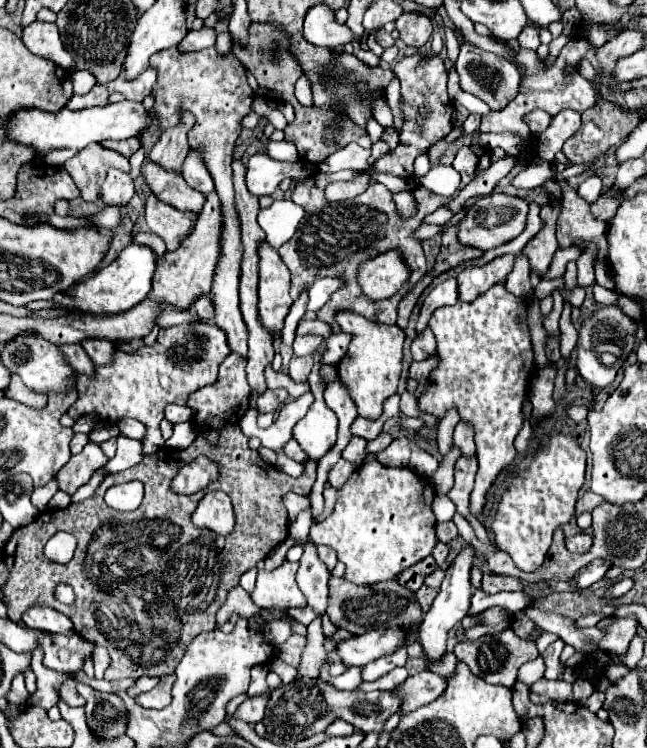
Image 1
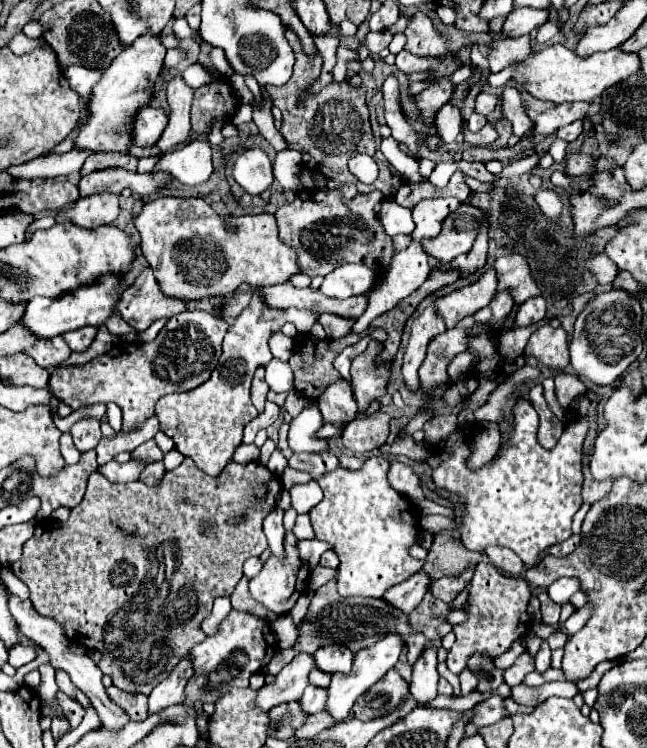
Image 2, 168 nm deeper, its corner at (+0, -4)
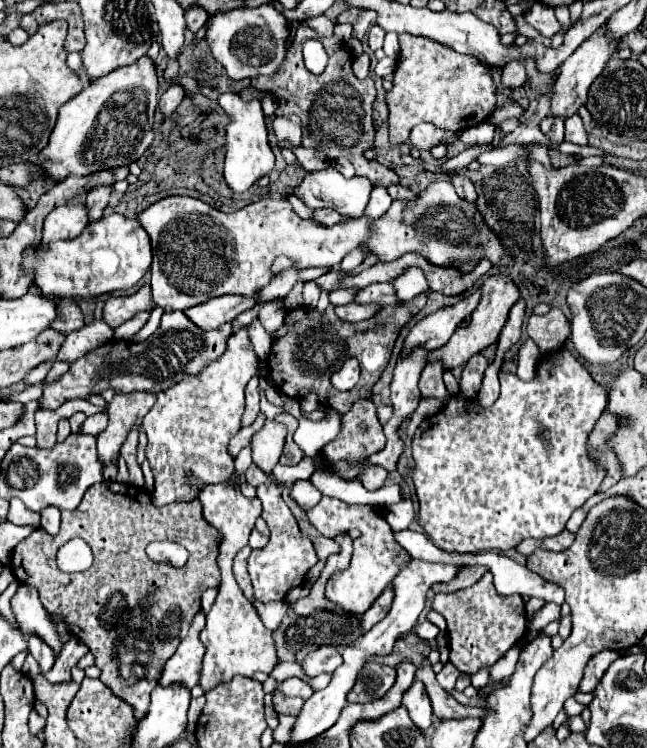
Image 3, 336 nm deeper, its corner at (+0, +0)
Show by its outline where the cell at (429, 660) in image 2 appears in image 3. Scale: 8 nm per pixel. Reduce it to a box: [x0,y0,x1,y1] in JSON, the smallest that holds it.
[402,680,432,732]

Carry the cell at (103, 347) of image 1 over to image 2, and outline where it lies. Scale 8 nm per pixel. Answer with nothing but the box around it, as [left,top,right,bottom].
[62,326,96,352]

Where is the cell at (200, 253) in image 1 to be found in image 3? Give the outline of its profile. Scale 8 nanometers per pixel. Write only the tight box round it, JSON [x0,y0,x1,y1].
[104,284,154,328]

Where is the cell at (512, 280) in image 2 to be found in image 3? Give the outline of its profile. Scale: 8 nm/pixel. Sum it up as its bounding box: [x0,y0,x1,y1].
[428,272,520,370]

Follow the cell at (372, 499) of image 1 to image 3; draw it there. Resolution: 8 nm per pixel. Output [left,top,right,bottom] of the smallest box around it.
[306,496,412,614]

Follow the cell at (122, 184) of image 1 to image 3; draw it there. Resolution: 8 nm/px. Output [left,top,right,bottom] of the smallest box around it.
[42,202,90,244]

